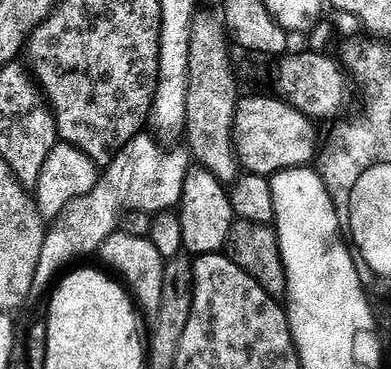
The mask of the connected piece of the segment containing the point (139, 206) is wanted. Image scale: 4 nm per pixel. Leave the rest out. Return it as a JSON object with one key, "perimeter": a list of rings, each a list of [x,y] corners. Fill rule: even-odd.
{"perimeter":[[[139,134],[128,141],[105,167],[94,189],[72,201],[53,225],[55,227],[47,231],[35,274],[35,287],[42,288],[54,282],[70,262],[97,253],[115,232],[125,211],[154,216],[179,205],[187,169],[172,170],[171,156],[163,154],[159,144],[146,135]]]}

